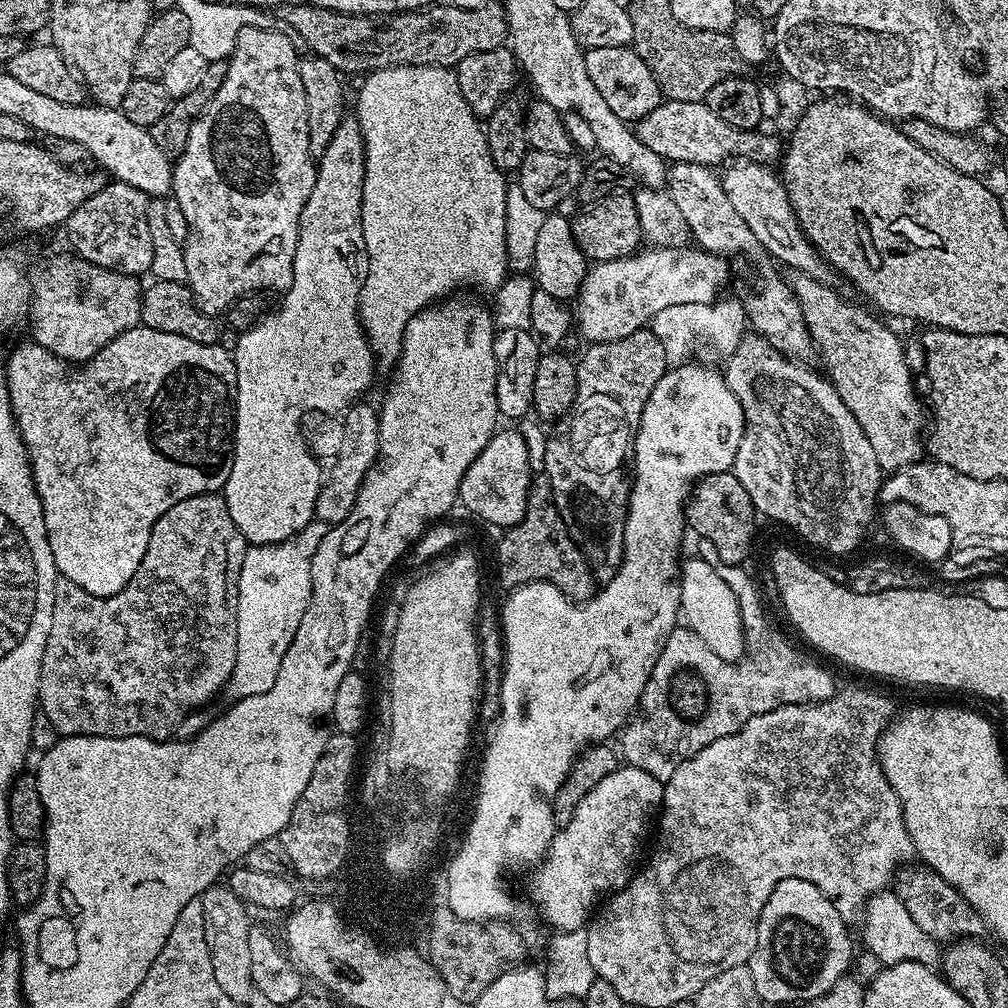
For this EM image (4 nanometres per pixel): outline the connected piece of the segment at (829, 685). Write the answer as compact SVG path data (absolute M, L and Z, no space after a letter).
M678 626L670 638L666 638L662 654L658 654L658 662L644 687L642 707L619 733L618 752L627 767L646 770L646 774L654 774L654 778L667 782L682 762L710 746L710 742L718 742L718 738L740 731L750 718L785 708L788 704L817 704L829 700L836 691L835 678L822 665L807 660L795 647L784 648L784 660L764 660L764 672L760 672L760 660L752 660L752 664L724 661L689 627Z

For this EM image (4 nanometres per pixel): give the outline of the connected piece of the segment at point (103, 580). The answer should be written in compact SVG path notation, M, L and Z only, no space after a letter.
M143 326L118 334L81 364L58 358L35 342L27 343L18 345L9 354L8 365L3 365L2 371L8 383L12 417L28 451L34 486L42 502L42 518L46 522L46 538L50 542L50 554L54 554L54 566L63 579L82 586L82 590L95 596L113 596L126 586L126 582L130 582L130 578L134 578L134 570L138 570L142 554L146 554L146 546L150 546L150 534L158 518L162 518L170 506L178 506L178 502L186 498L203 492L219 493L226 478L230 478L236 407L236 362L233 353L220 347L219 343L190 342L190 338L182 338L182 334L166 334L162 330Z

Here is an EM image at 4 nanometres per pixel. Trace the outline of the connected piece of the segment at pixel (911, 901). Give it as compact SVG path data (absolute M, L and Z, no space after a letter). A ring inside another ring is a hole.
M908 866L895 877L894 891L900 897L900 901L910 910L910 918L930 938L937 942L951 942L961 938L980 938L986 932L982 917L970 902L955 889L954 886L941 878L938 873L927 867L912 868ZM905 871L905 872L904 872ZM904 872L904 873L903 873Z

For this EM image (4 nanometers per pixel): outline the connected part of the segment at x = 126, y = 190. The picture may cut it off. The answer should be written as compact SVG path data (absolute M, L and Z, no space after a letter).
M108 182L94 198L86 198L66 225L71 251L81 260L89 260L100 268L115 266L129 274L147 273L152 267L154 242L148 225L148 197L142 190L129 184Z

